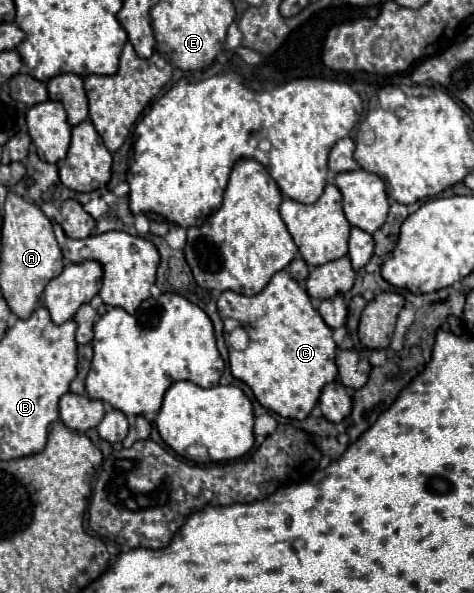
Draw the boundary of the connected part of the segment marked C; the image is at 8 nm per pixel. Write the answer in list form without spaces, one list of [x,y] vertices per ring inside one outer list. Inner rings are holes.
[[[281,270],[255,296],[223,292],[217,300],[217,310],[227,334],[235,326],[243,326],[251,338],[245,350],[229,350],[231,374],[253,390],[263,408],[285,418],[305,420],[317,404],[321,388],[337,378],[337,346],[331,328],[313,308],[309,294],[287,270]]]

